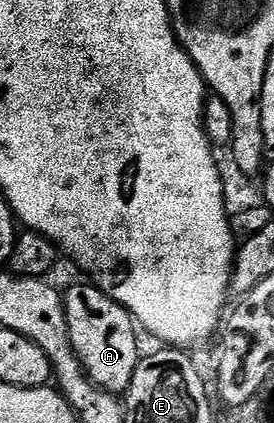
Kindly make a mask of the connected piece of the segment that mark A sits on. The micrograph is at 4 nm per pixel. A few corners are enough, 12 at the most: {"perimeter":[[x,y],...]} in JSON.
{"perimeter":[[91,282],[63,292],[70,345],[92,384],[127,392],[137,324]]}

